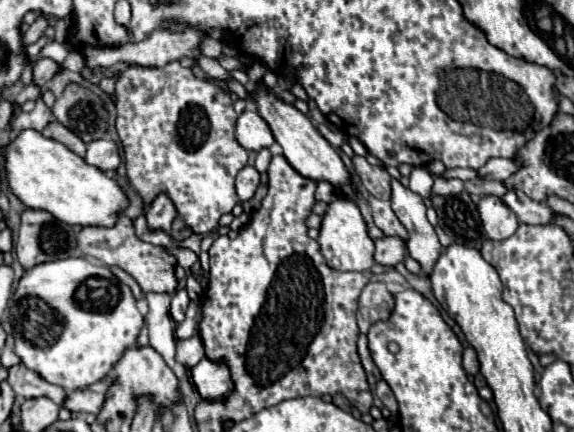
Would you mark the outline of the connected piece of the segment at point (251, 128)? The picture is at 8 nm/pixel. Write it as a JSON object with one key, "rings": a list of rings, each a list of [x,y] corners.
{"rings":[[[246,109],[236,123],[236,141],[248,151],[260,151],[274,143],[272,131],[266,121],[256,113]]]}

